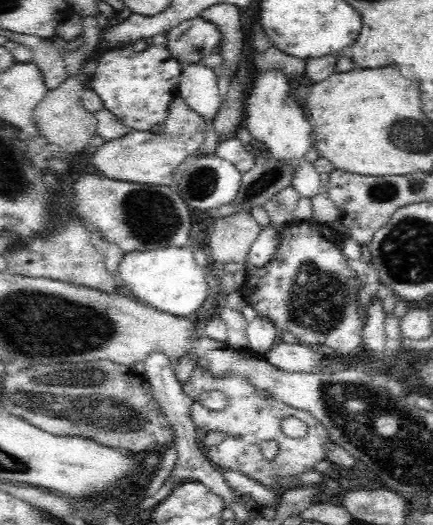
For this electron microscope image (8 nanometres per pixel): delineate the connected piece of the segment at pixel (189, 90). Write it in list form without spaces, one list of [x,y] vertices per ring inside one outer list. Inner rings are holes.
[[[199,63],[185,64],[180,74],[179,95],[205,119],[209,128],[212,128],[221,105],[219,84],[216,70]]]

